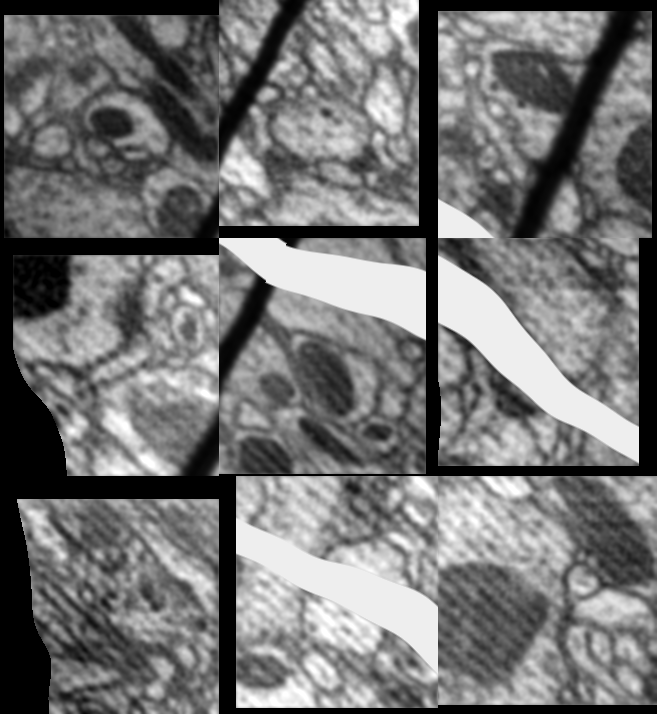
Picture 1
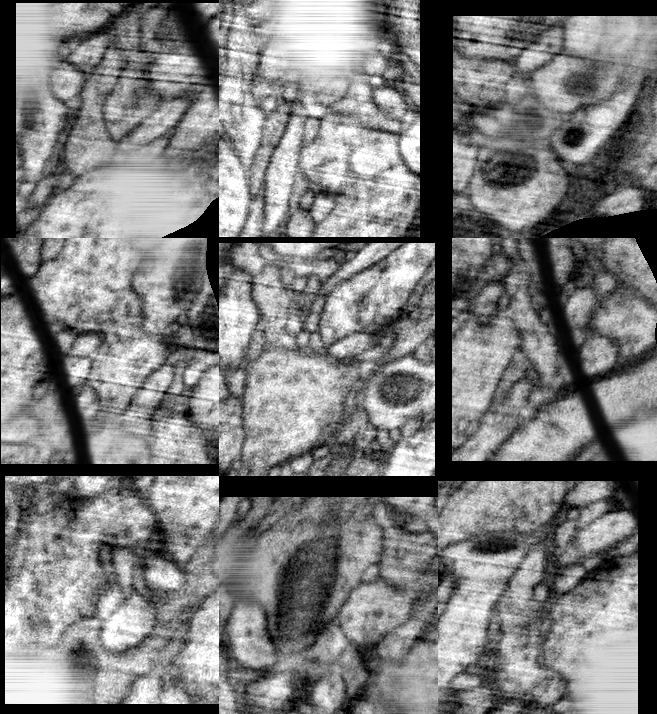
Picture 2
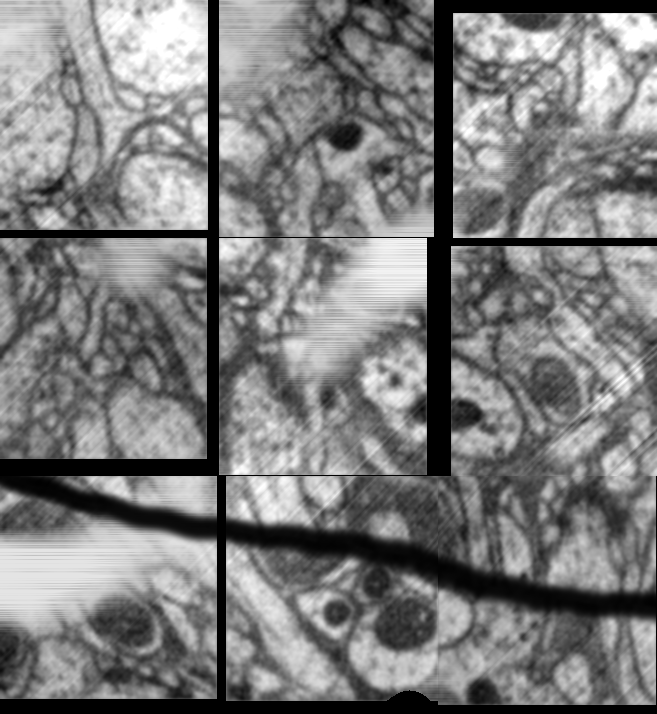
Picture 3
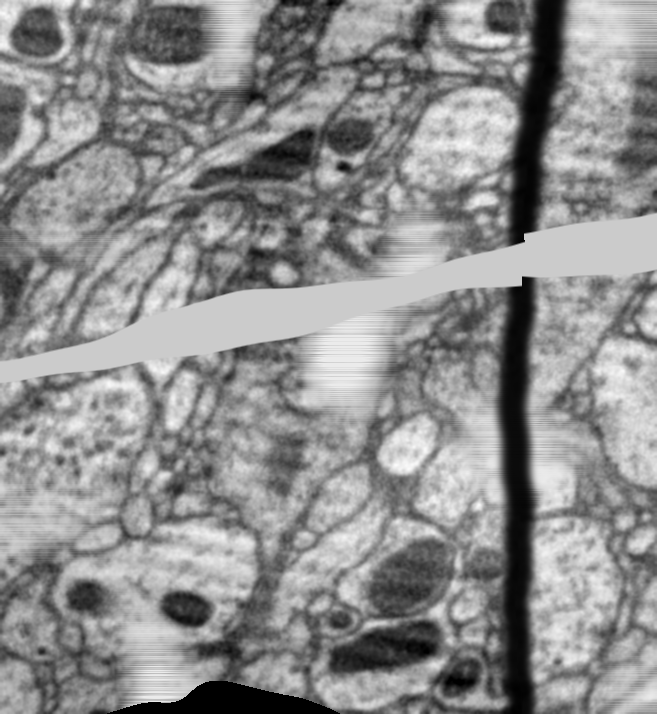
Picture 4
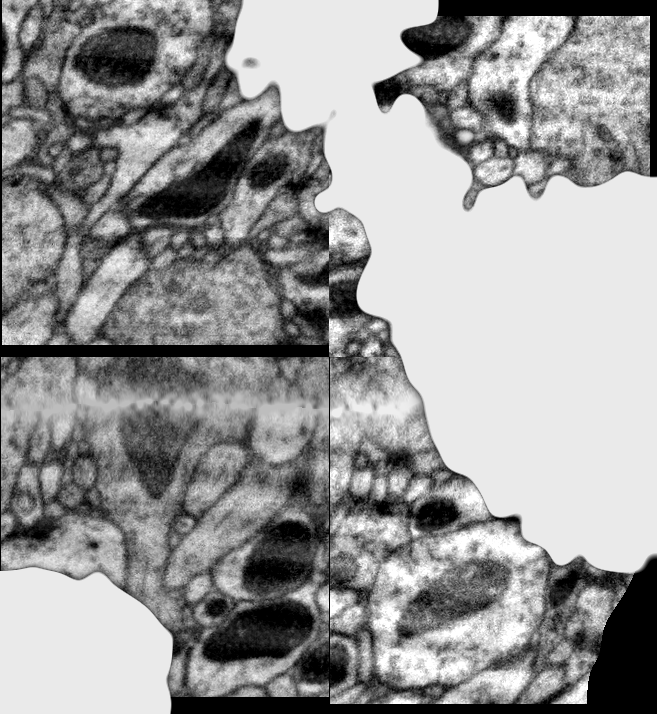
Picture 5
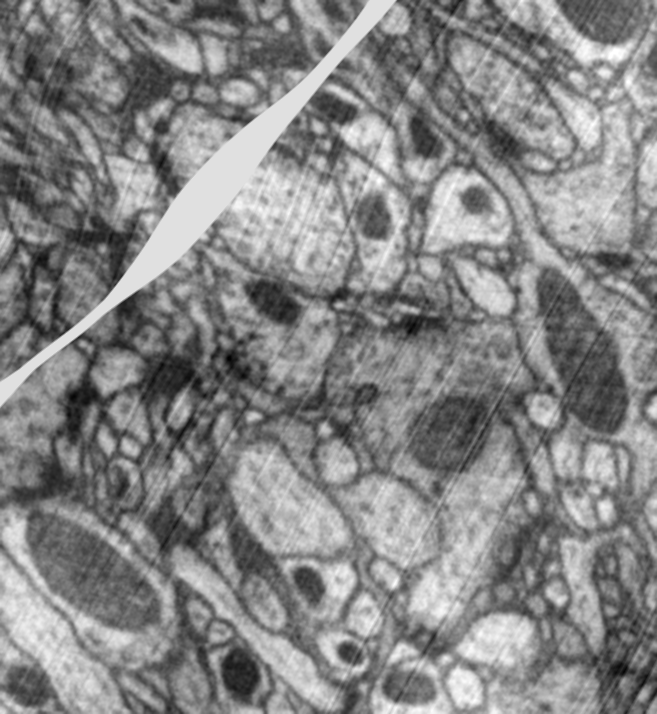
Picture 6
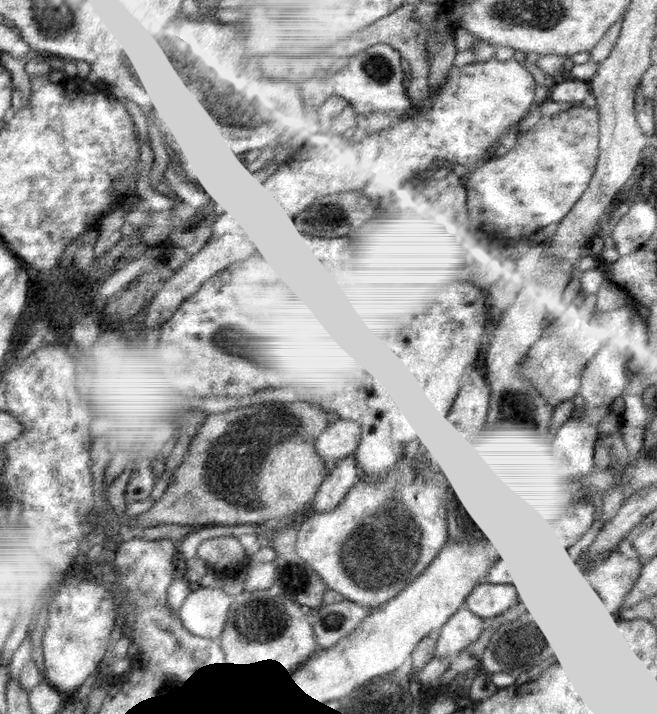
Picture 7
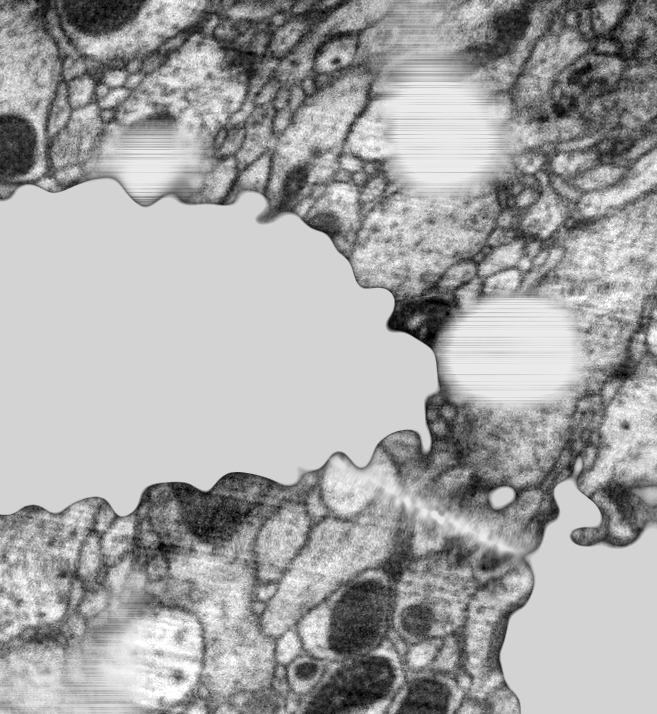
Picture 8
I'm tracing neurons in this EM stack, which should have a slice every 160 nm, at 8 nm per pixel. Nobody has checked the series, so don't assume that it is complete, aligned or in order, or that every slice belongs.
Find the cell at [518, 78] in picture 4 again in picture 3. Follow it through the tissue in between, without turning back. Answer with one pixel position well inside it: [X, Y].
[245, 148]

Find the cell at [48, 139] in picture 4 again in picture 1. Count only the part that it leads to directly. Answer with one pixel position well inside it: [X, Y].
[385, 103]

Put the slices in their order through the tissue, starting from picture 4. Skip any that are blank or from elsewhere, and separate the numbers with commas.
4, 5, 8, 1, 6, 2, 3, 7

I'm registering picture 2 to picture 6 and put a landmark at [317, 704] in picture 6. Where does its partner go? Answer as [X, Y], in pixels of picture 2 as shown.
[604, 185]

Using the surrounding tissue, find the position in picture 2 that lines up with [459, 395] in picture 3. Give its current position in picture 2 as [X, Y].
[407, 581]

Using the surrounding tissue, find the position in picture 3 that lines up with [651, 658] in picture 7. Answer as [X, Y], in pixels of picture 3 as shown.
[35, 665]

